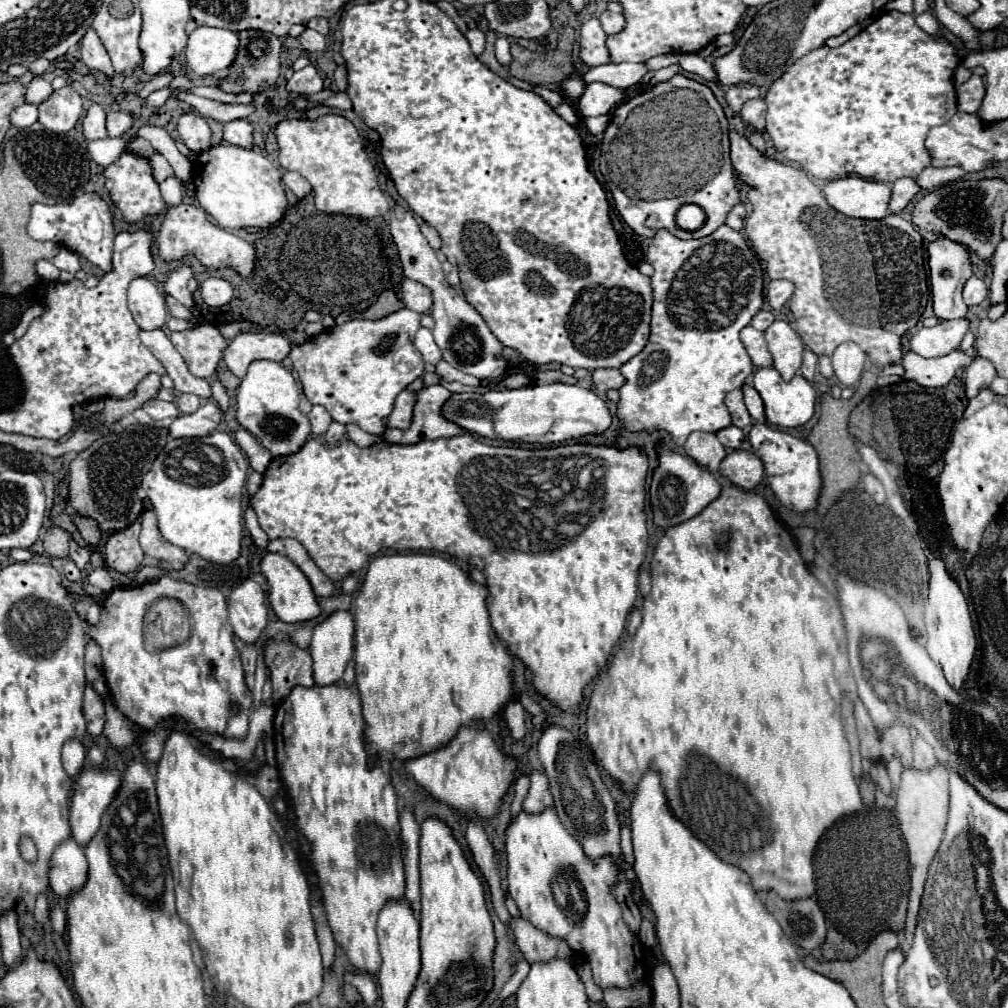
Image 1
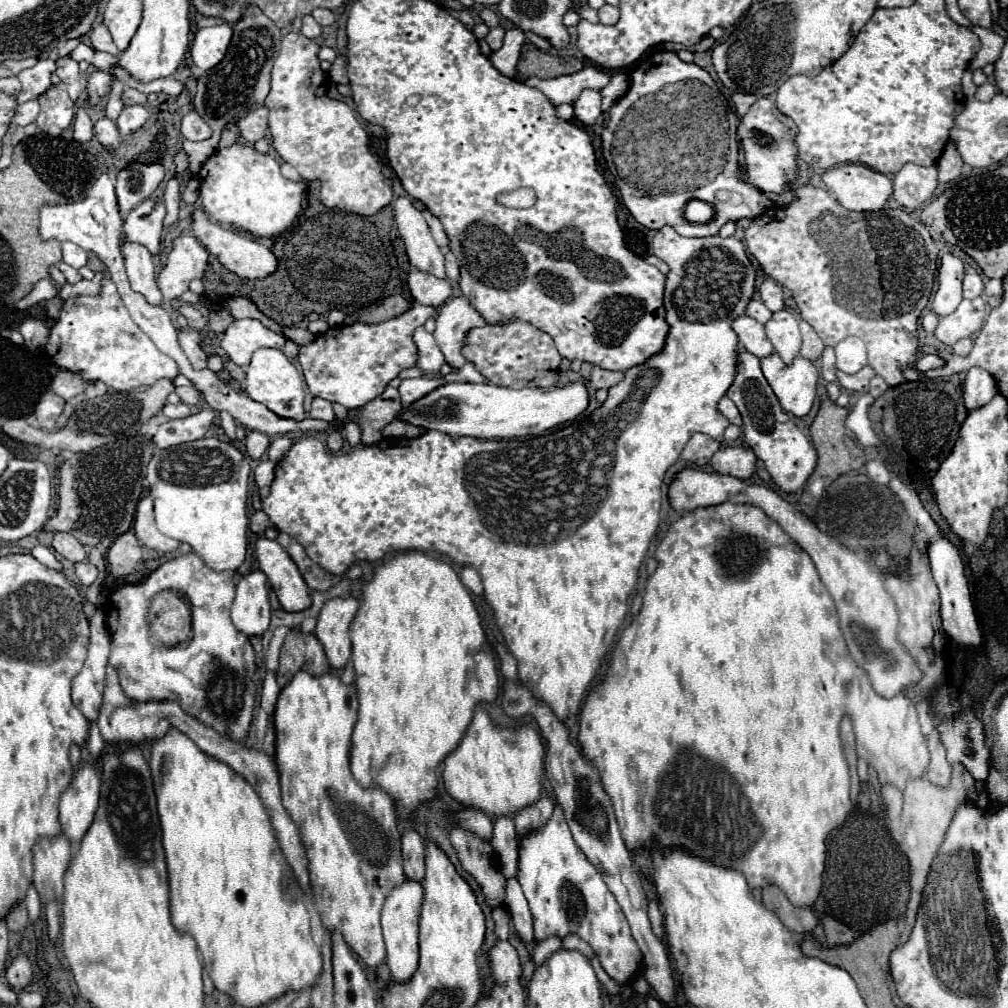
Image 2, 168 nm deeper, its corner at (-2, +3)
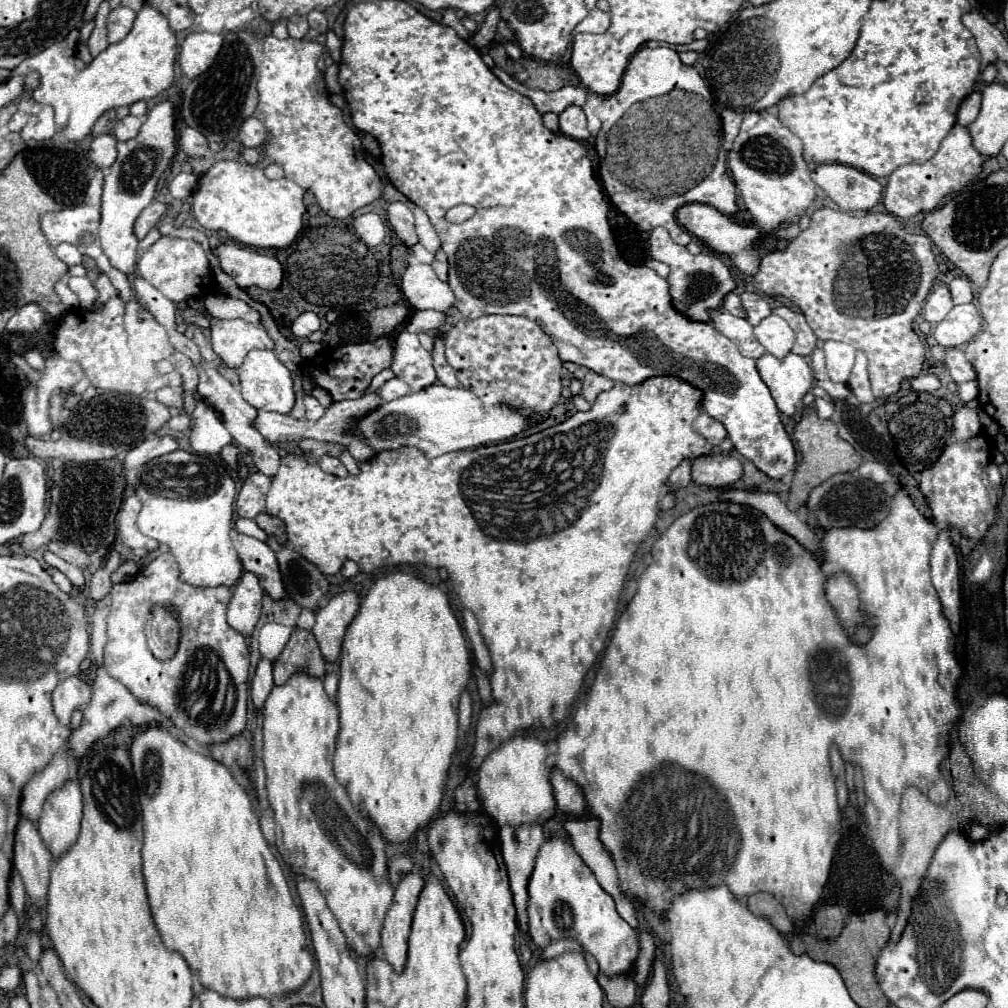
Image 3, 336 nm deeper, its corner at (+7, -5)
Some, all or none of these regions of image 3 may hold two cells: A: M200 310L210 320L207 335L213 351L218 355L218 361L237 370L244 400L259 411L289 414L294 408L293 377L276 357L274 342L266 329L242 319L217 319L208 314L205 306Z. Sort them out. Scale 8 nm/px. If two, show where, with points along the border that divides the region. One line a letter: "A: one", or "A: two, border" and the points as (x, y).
A: two, border (272, 350), (268, 348), (254, 348), (250, 350), (243, 357), (237, 369)

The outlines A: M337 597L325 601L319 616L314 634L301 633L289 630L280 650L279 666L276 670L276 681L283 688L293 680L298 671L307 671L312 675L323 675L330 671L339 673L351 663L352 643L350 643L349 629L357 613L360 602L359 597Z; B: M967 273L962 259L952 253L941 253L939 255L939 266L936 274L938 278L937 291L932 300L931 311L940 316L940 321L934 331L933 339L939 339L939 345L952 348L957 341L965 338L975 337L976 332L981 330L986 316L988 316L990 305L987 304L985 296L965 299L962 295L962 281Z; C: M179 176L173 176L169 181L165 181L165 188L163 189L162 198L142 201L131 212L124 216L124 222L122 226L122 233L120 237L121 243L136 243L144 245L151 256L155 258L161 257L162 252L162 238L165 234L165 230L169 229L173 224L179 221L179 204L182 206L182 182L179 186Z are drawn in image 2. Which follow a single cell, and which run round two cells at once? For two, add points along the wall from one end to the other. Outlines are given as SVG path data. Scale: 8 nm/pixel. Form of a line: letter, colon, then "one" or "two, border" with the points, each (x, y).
A: two, border (314, 634), (322, 647), (328, 667), (331, 670)
B: two, border (964, 298), (952, 312), (940, 318)
C: two, border (162, 198), (165, 208), (163, 220), (163, 227), (165, 229)

